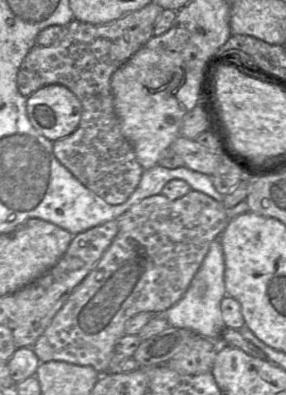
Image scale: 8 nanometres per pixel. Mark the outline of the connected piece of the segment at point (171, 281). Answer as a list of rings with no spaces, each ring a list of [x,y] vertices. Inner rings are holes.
[[[194,190],[175,200],[162,194],[147,197],[117,220],[118,232],[111,245],[34,343],[33,350],[40,362],[63,361],[91,366],[99,374],[105,374],[116,343],[125,335],[127,321],[138,313],[158,314],[175,305],[188,289],[211,242],[224,231],[229,221],[227,209],[221,202]]]

